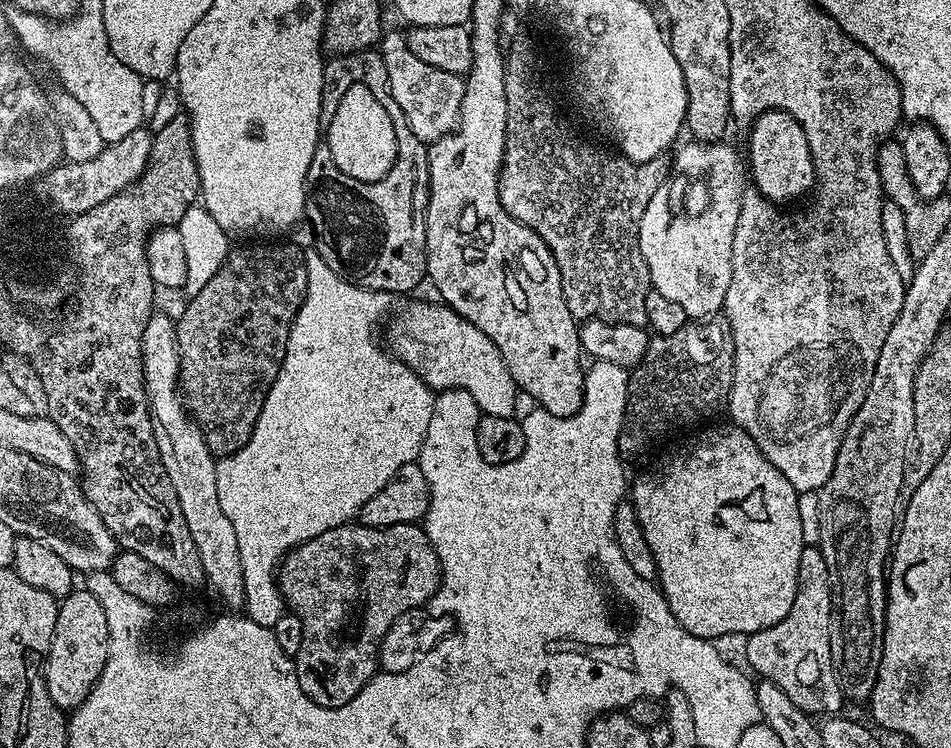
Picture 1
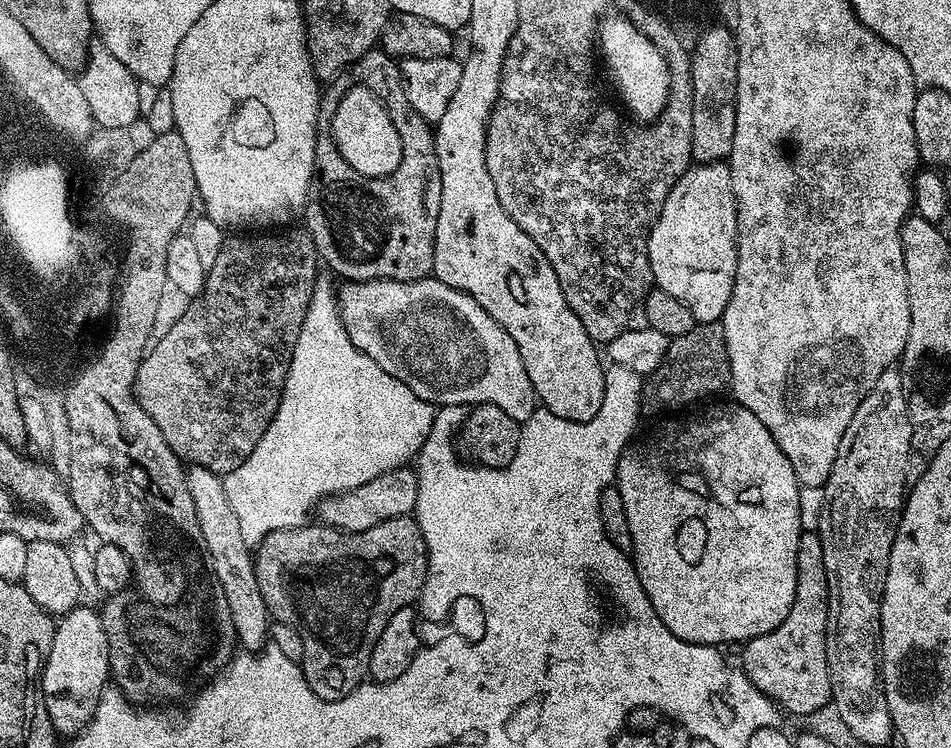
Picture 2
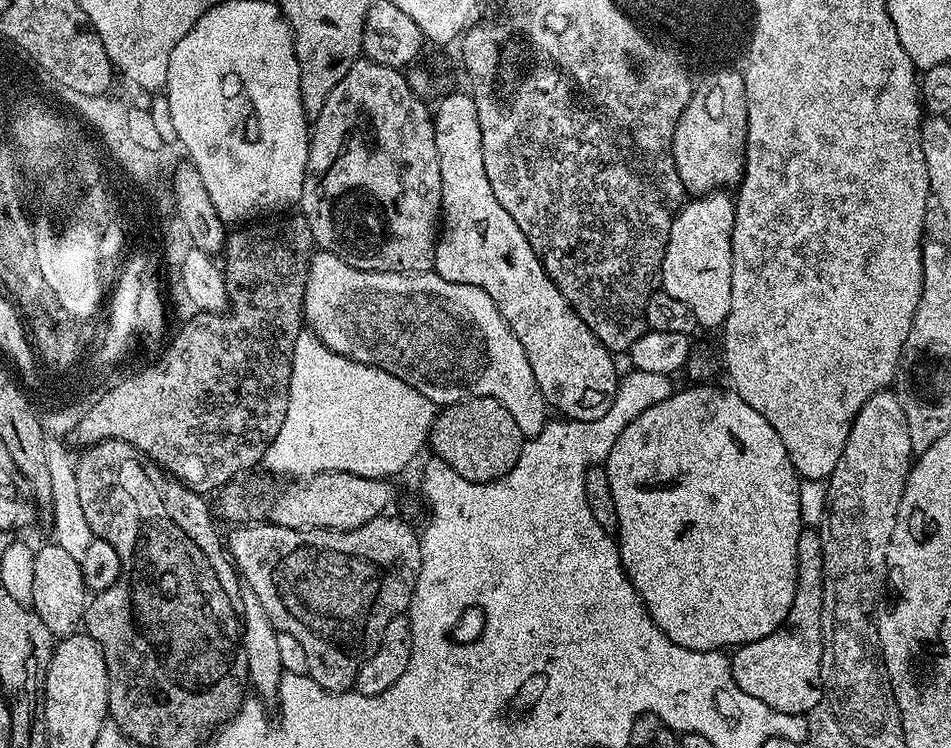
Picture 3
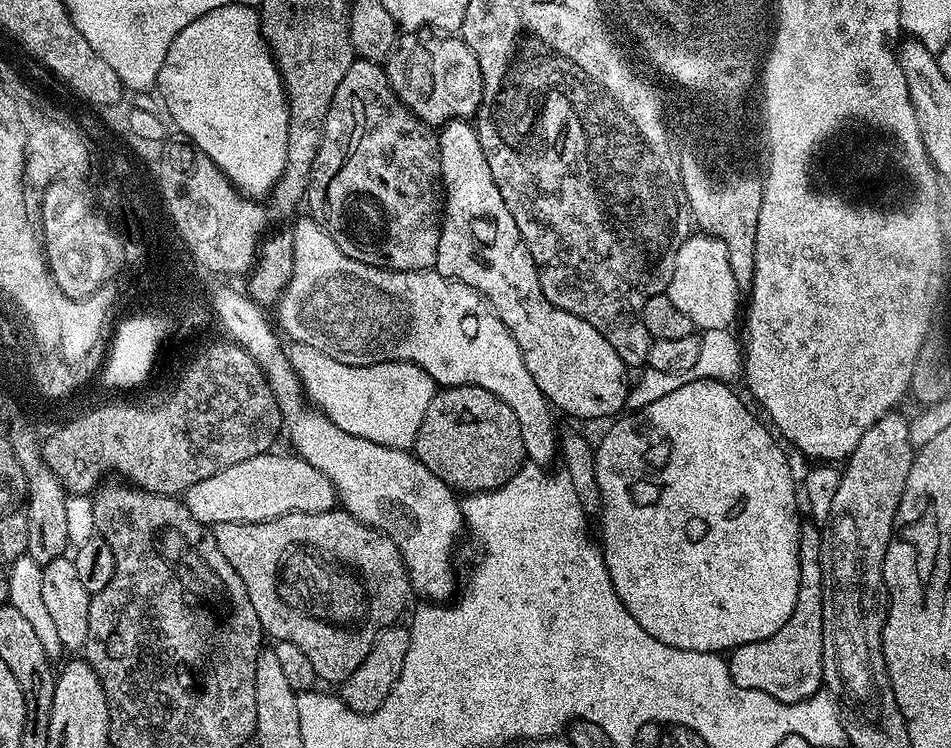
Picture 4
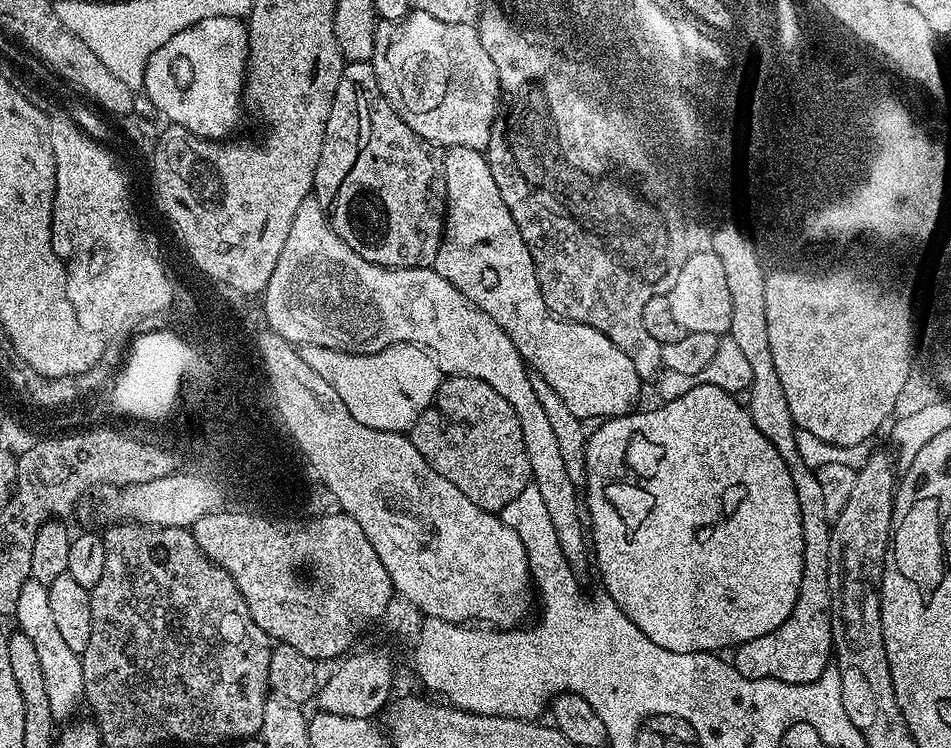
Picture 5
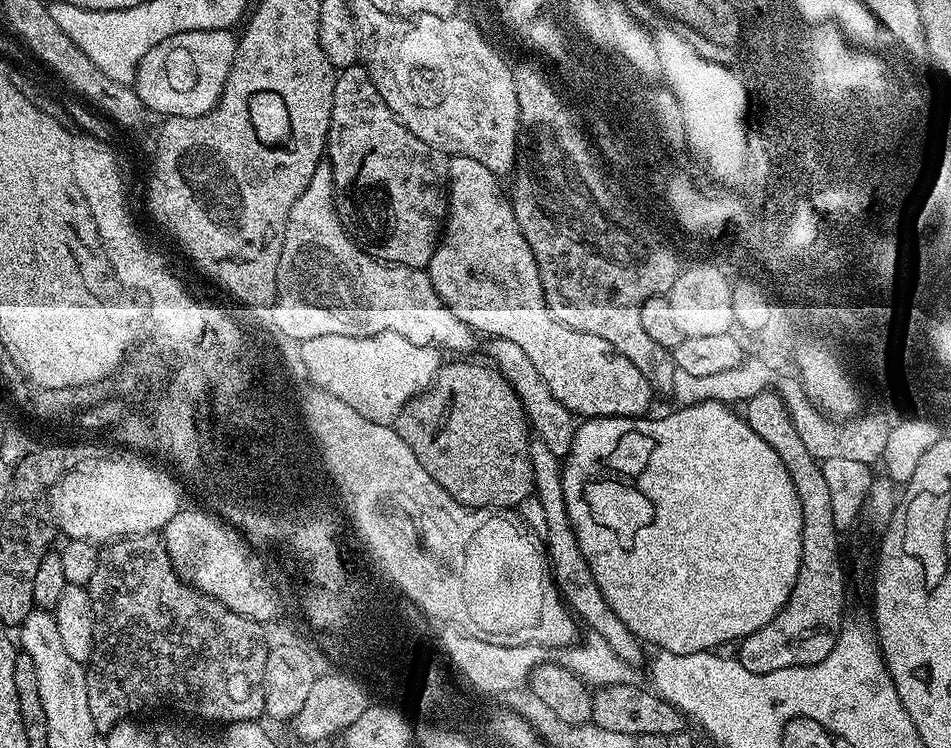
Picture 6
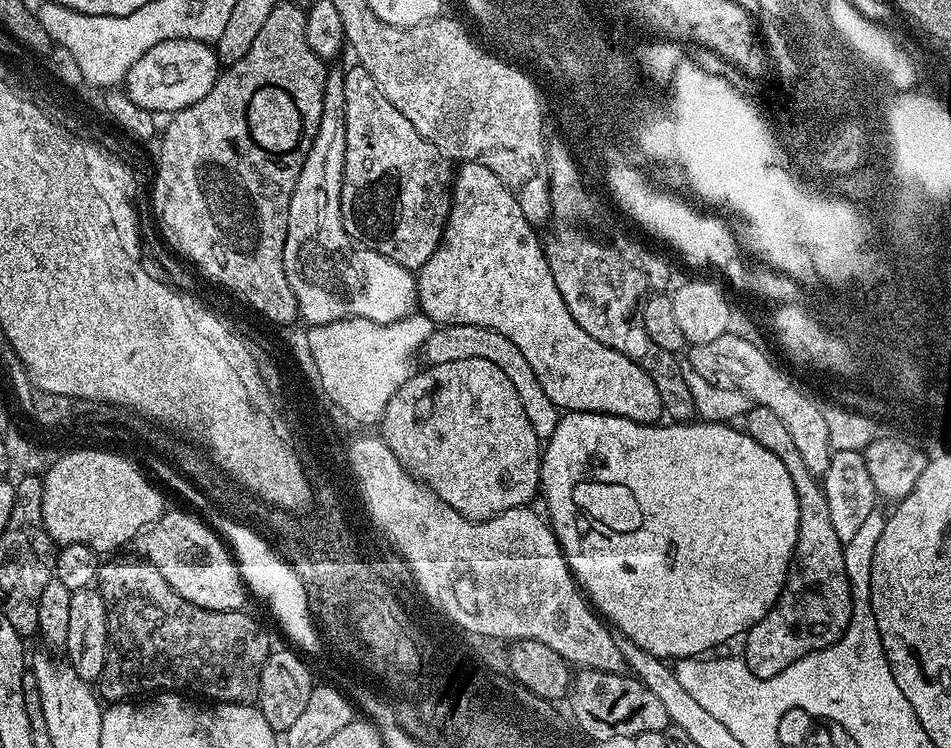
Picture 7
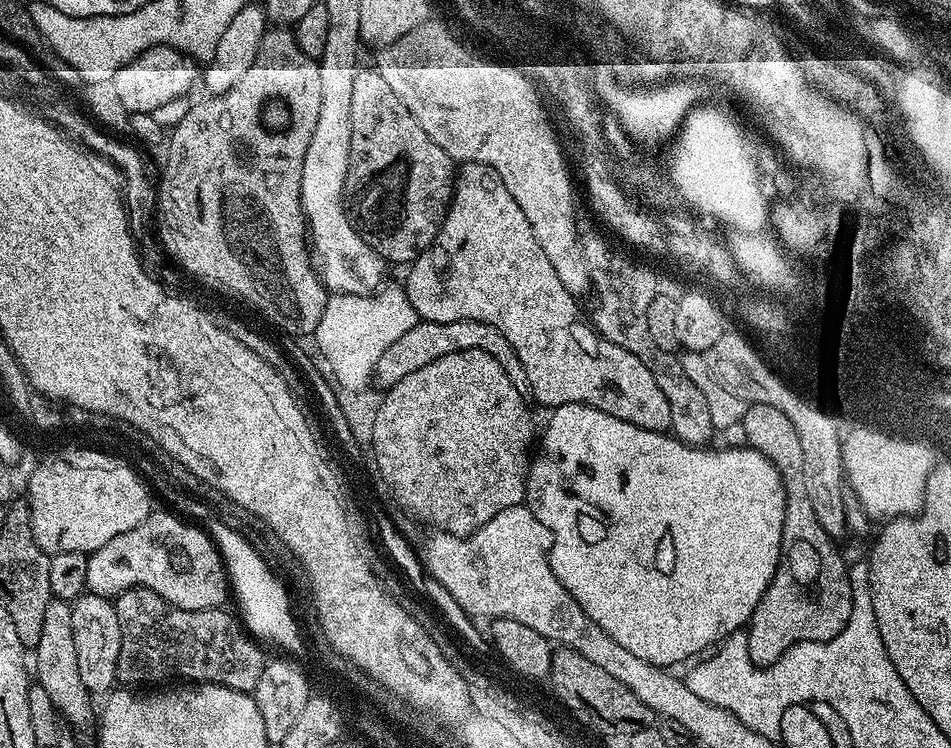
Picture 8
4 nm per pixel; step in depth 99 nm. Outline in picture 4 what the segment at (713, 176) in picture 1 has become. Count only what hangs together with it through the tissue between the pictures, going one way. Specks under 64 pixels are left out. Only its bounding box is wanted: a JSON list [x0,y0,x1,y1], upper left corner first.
[666,234,742,332]

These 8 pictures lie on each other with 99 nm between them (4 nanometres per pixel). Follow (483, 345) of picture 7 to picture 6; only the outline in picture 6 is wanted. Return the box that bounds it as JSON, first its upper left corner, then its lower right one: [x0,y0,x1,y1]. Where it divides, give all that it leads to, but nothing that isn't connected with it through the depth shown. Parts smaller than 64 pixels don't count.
[487,336,578,458]

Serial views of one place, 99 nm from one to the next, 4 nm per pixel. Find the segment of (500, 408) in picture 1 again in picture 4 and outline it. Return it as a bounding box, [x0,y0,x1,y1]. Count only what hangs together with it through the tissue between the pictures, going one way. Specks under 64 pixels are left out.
[274,218,558,466]

